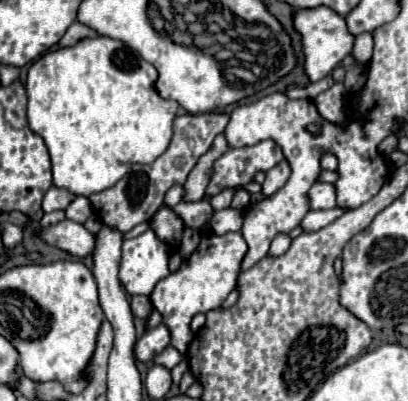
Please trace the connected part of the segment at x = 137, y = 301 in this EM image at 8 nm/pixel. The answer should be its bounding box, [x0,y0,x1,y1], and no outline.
[131,296,151,320]

